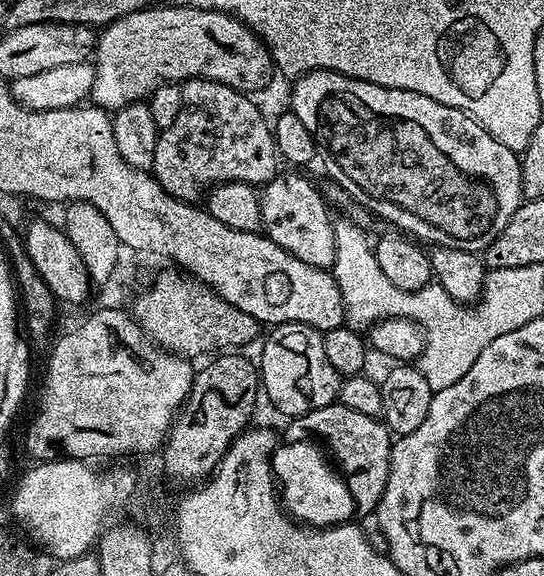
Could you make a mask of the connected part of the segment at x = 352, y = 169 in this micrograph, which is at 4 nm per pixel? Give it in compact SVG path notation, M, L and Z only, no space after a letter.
M306 71L305 74L296 76L293 87L293 96L290 97L288 106L307 125L311 137L317 143L320 162L325 162L329 175L354 199L365 207L370 207L381 219L394 223L398 232L412 237L425 245L447 246L451 249L461 249L476 253L484 252L485 248L507 229L507 221L515 217L515 213L521 207L523 196L521 193L521 161L518 152L507 149L487 129L483 129L481 123L477 123L465 111L443 105L439 101L431 101L431 97L423 97L423 93L411 93L407 89L387 89L383 85L375 85L367 81L352 79L346 75L340 75L337 71Z

